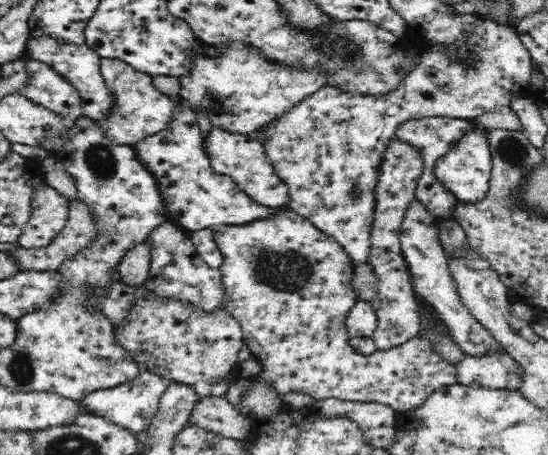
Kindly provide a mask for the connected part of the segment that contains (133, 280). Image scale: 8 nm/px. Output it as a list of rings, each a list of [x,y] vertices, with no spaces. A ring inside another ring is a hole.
[[[136,244],[121,260],[118,265],[119,281],[131,286],[144,285],[151,267],[150,244]]]

